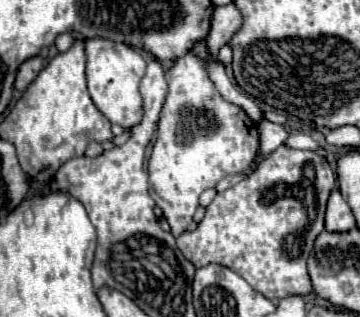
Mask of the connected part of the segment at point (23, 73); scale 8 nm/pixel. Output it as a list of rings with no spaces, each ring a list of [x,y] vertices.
[[[30,57],[30,59],[26,59],[20,67],[18,67],[18,71],[16,71],[16,89],[18,91],[24,91],[30,83],[32,83],[32,79],[36,79],[36,75],[40,73],[40,69],[42,69],[42,57]]]

